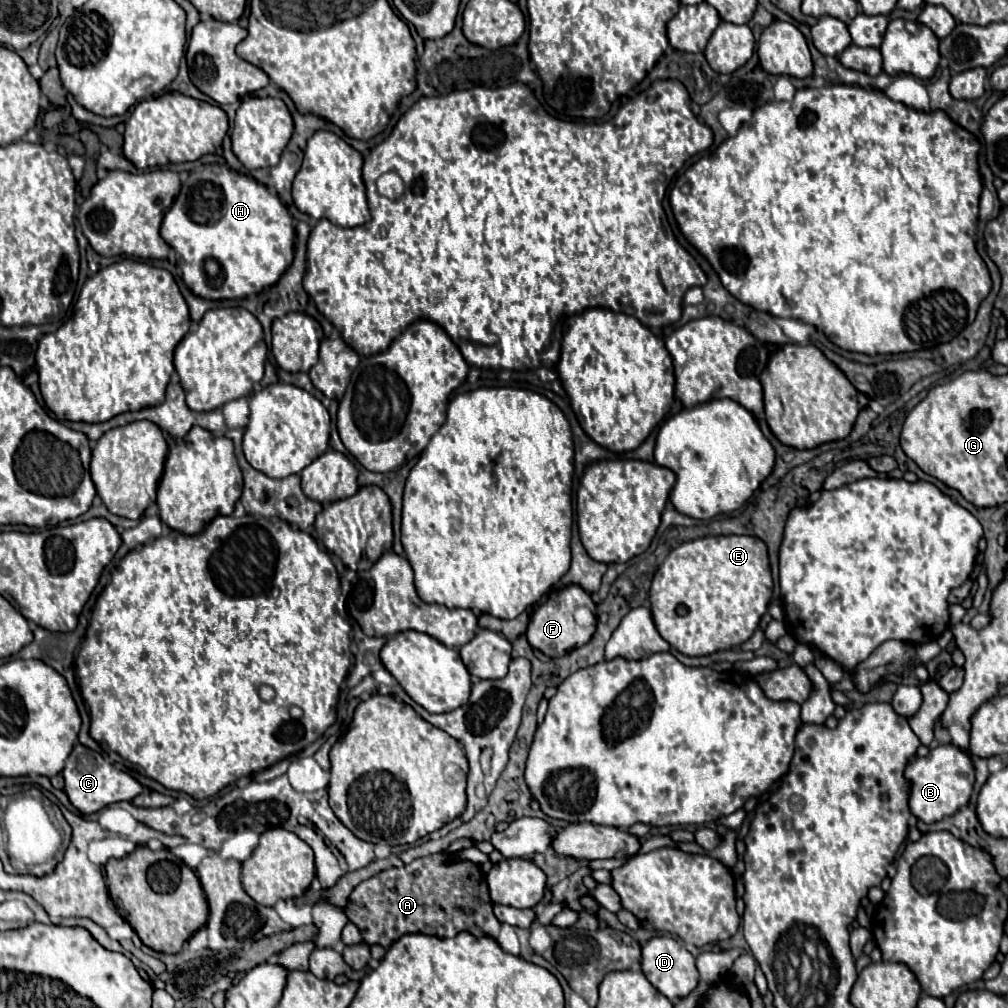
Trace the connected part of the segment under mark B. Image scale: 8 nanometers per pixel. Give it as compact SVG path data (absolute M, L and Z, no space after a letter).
M953 744L937 746L929 750L923 758L913 758L905 768L905 780L909 782L909 810L919 820L931 824L943 820L945 816L955 814L969 802L975 770L969 760L969 754Z

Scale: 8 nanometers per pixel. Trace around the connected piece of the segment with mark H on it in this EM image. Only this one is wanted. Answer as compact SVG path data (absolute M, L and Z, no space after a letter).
M209 164L189 174L173 206L165 212L159 234L177 252L177 264L185 284L195 296L207 300L233 300L259 294L273 286L293 262L295 228L287 208L267 186L221 164Z

